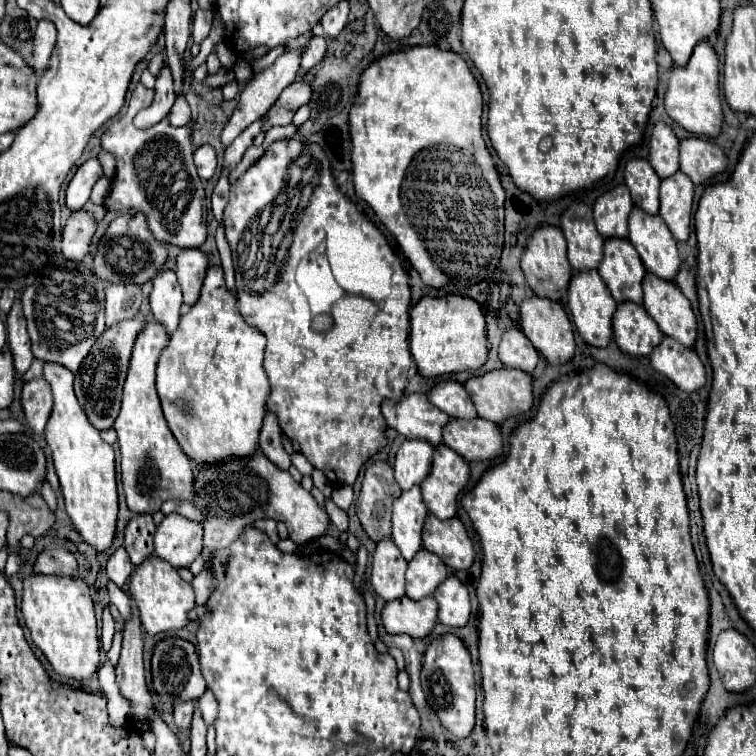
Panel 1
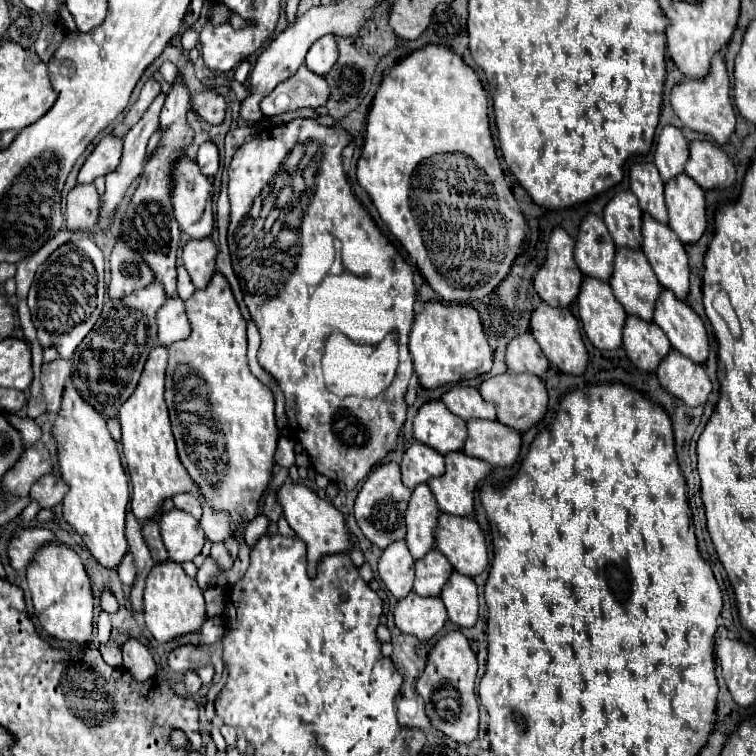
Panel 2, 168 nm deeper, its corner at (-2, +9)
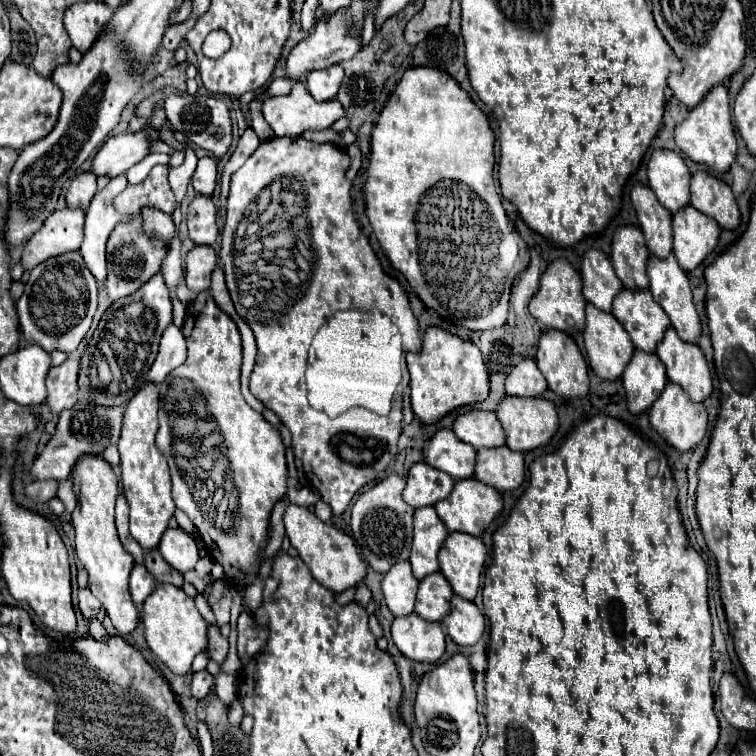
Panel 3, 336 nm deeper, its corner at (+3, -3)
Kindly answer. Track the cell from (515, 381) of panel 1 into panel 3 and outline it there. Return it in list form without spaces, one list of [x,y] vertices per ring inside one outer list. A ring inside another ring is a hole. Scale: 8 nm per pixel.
[[[505,396],[495,410],[499,422],[503,424],[507,446],[517,452],[529,452],[539,446],[545,446],[557,430],[557,412],[549,400],[543,398],[521,398],[521,396]]]

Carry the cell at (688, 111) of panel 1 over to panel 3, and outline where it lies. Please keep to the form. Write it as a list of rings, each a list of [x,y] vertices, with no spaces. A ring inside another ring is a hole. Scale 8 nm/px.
[[[723,84],[713,86],[713,90],[709,90],[709,94],[703,98],[703,102],[697,104],[695,108],[691,108],[687,118],[675,126],[675,142],[691,160],[703,162],[719,174],[729,170],[731,162],[735,160],[737,144],[735,144],[735,132],[733,132],[733,124],[731,124],[727,88]]]

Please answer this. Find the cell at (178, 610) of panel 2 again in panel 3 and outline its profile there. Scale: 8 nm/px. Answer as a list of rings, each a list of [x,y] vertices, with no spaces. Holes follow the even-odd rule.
[[[159,584],[143,602],[141,622],[145,628],[145,640],[151,652],[175,674],[191,670],[193,658],[207,646],[207,622],[197,612],[195,602],[181,588]]]

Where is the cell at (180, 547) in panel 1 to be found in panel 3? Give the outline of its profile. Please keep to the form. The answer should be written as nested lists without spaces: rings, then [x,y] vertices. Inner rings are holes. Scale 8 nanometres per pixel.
[[[167,528],[161,542],[159,552],[167,564],[177,568],[177,572],[185,574],[195,568],[199,560],[199,550],[195,540],[181,528]]]

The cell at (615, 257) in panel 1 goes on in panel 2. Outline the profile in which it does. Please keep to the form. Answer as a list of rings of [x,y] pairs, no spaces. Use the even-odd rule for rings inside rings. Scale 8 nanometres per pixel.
[[[624,248],[616,252],[610,288],[628,314],[652,322],[662,286],[640,250]]]

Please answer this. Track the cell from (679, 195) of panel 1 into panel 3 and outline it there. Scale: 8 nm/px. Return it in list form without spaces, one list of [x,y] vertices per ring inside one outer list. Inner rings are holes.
[[[691,204],[673,214],[673,252],[683,270],[697,268],[717,246],[721,228]]]

